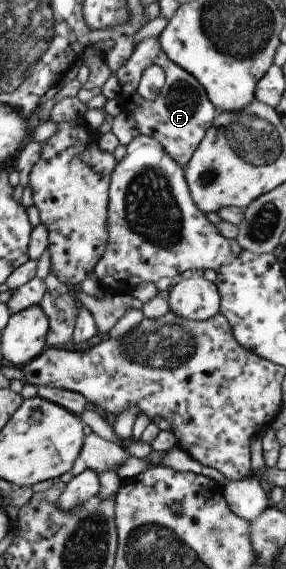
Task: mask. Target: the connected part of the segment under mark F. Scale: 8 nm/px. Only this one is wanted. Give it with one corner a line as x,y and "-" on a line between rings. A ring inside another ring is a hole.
158,37
142,39
135,47
126,63
116,71
115,77
119,83
120,91
115,97
120,112
133,119
135,130
139,134
153,137
163,151
179,166
191,159
193,151
201,142
205,131
211,127
216,109
207,101
203,87
197,83
189,73
180,66
172,63
159,46
-
145,66
159,66
164,73
163,85
159,89
159,95
152,101
142,99
136,91
142,69

